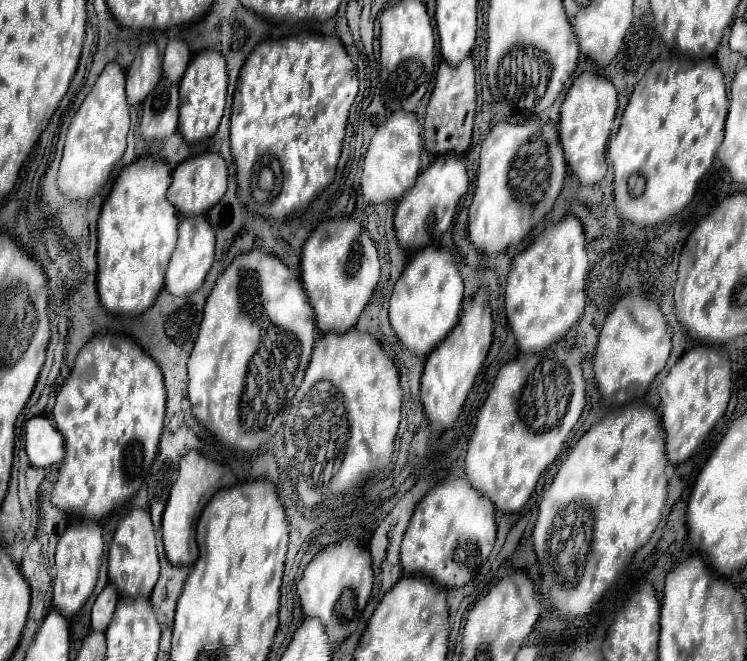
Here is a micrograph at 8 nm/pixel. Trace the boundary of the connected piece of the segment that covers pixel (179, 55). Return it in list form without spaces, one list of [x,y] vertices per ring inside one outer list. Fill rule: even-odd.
[[[171,39],[163,55],[163,73],[171,81],[179,81],[191,61],[191,51],[183,39]]]

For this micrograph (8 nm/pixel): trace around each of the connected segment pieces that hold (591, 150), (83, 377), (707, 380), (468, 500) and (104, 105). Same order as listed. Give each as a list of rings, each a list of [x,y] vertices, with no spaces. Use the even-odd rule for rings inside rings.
[[[583,71],[567,91],[567,97],[561,107],[559,139],[569,169],[577,175],[577,179],[583,185],[599,183],[607,173],[605,153],[607,153],[615,111],[617,111],[617,89],[603,75],[597,75],[593,71]]]
[[[95,335],[77,355],[71,375],[57,393],[53,419],[65,437],[65,457],[59,479],[53,489],[51,503],[75,517],[95,519],[109,515],[117,505],[129,501],[139,485],[141,473],[151,467],[155,457],[165,415],[165,385],[159,365],[125,335]]]
[[[695,345],[669,369],[667,377],[661,381],[659,395],[663,407],[663,429],[667,435],[667,457],[677,465],[693,455],[727,409],[731,397],[729,357],[721,347]]]
[[[463,475],[437,481],[419,501],[401,543],[401,565],[407,573],[421,573],[443,587],[463,587],[489,557],[495,543],[495,507]]]
[[[107,63],[91,93],[69,123],[59,167],[59,189],[73,199],[93,197],[109,179],[113,165],[123,157],[129,131],[129,103],[125,99],[125,71],[119,63]]]

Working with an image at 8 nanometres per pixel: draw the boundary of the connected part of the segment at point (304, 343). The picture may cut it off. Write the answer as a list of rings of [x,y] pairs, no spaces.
[[[261,249],[241,255],[219,275],[207,297],[199,337],[187,363],[189,401],[195,417],[215,433],[221,443],[239,451],[255,451],[275,435],[281,415],[285,415],[285,403],[293,399],[303,381],[315,343],[315,319],[301,281],[283,261]]]

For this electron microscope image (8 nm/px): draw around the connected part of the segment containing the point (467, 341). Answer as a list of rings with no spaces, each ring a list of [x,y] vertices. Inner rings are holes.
[[[481,287],[471,299],[471,303],[463,307],[461,319],[457,327],[453,327],[453,331],[449,333],[449,339],[445,339],[445,343],[439,343],[425,361],[421,377],[421,401],[433,433],[441,433],[457,421],[461,407],[467,399],[467,393],[471,391],[473,381],[487,357],[491,339],[493,339],[493,317],[489,309],[489,293],[485,287]]]

